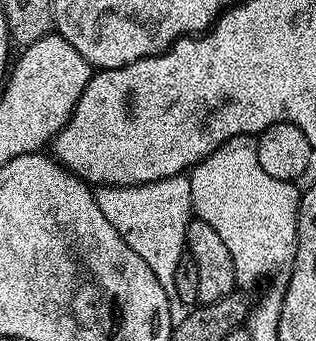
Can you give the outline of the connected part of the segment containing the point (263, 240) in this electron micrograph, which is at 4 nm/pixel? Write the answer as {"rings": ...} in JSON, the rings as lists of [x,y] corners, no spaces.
{"rings":[[[238,135],[225,141],[209,157],[202,159],[189,172],[191,181],[191,209],[194,218],[205,221],[217,229],[221,241],[229,248],[233,256],[235,282],[240,288],[248,289],[254,283],[275,275],[278,271],[286,272],[295,261],[295,234],[299,224],[300,188],[294,182],[277,181],[261,169],[257,161],[258,138],[254,135]]]}

